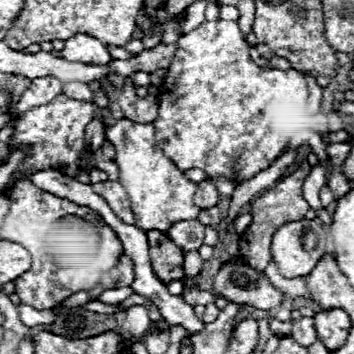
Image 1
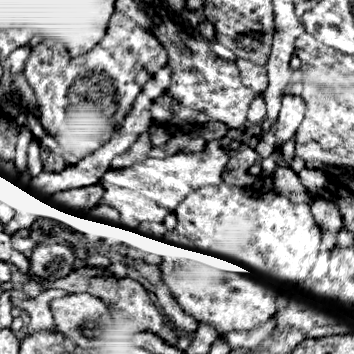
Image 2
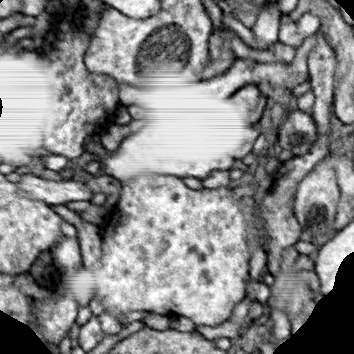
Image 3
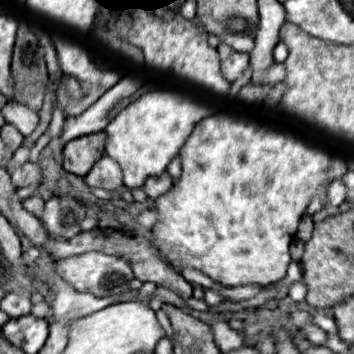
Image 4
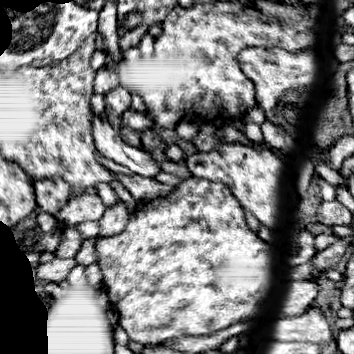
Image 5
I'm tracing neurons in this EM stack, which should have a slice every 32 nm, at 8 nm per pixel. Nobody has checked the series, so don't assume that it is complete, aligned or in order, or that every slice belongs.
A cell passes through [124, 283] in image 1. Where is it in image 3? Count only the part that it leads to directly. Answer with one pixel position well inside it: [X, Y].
[221, 57]

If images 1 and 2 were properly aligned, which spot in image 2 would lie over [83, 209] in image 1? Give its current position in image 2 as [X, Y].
[119, 121]

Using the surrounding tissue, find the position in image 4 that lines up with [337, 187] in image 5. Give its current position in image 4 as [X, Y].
[25, 149]

